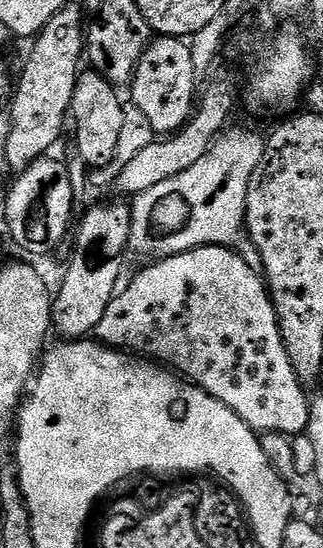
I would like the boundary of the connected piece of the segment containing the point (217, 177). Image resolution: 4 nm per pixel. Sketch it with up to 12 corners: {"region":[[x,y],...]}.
{"region":[[224,129],[196,164],[130,199],[130,249],[221,246],[247,232],[266,137]]}

